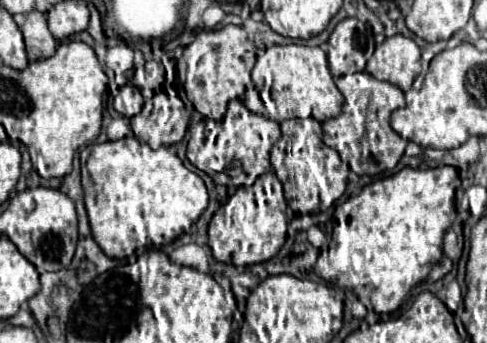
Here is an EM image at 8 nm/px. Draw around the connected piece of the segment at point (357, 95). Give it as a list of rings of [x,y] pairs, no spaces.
[[[367,71],[339,77],[337,87],[345,95],[345,105],[343,113],[337,119],[320,122],[323,129],[323,143],[339,153],[342,160],[341,167],[349,168],[348,175],[354,171],[357,175],[379,175],[383,171],[393,169],[407,147],[407,141],[399,137],[389,125],[391,113],[405,105],[403,91],[387,81],[375,79]]]

